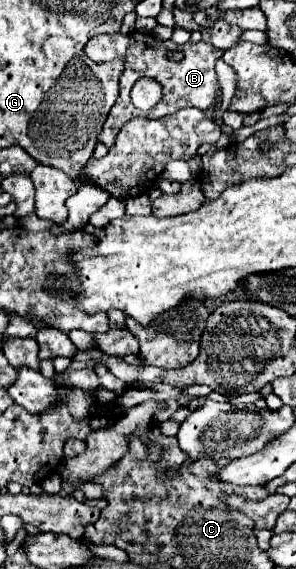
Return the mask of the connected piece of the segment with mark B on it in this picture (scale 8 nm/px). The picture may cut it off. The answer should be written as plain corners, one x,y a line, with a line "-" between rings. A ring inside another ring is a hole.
117,32
117,34
93,36
85,44
85,52
87,52
87,56
91,60
95,60
95,62
109,62
109,60
117,58
117,60
123,60
123,64
125,64
125,70
123,70
121,80
119,80
119,98
117,98
115,106
111,108
111,112
107,116
103,132
99,134
99,142
109,148
113,144
119,128
125,122
129,122
131,118
137,118
137,116
161,118
161,116
173,114
173,112
177,112
179,108
185,108
185,106
195,106
195,108
207,110
213,104
217,104
217,100
219,100
219,86
217,86
217,76
215,76
215,62
219,58
217,56
219,52
215,50
215,56
213,56
211,48
213,46
207,44
207,42
197,42
197,44
195,42
187,42
183,46
177,46
173,40
159,40
153,34
141,34
141,32
129,32
129,34
119,34
-
201,48
205,48
205,50
201,50
-
173,52
181,52
183,60
179,60
179,62
171,60
169,54
173,54
-
143,76
155,78
163,86
163,100
161,100
161,104
155,106
149,112
137,110
131,104
131,98
129,98
131,86
139,78
143,78

